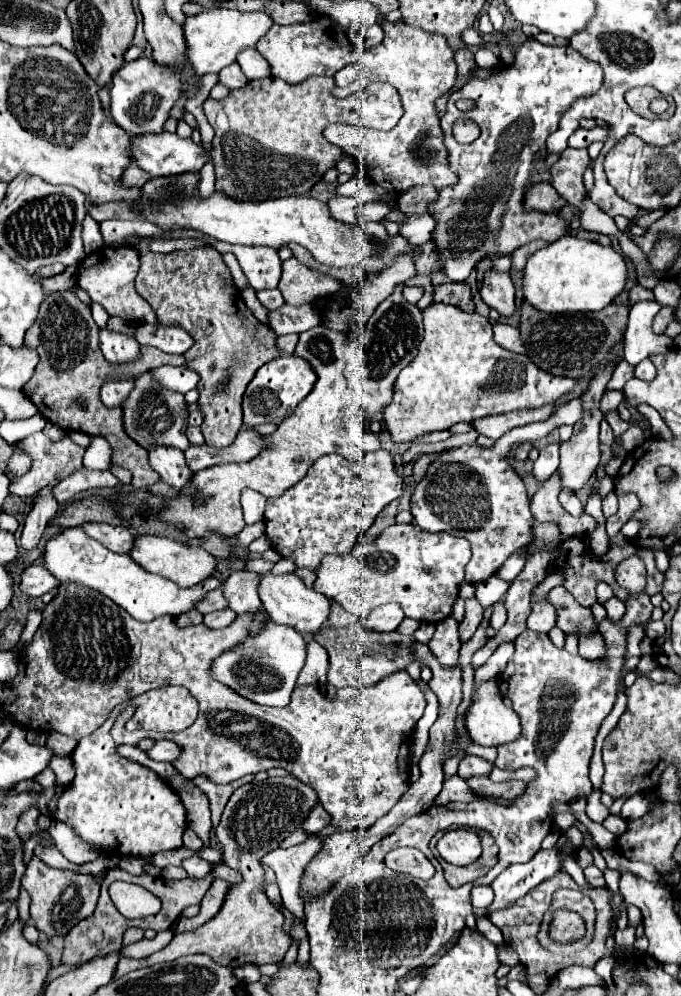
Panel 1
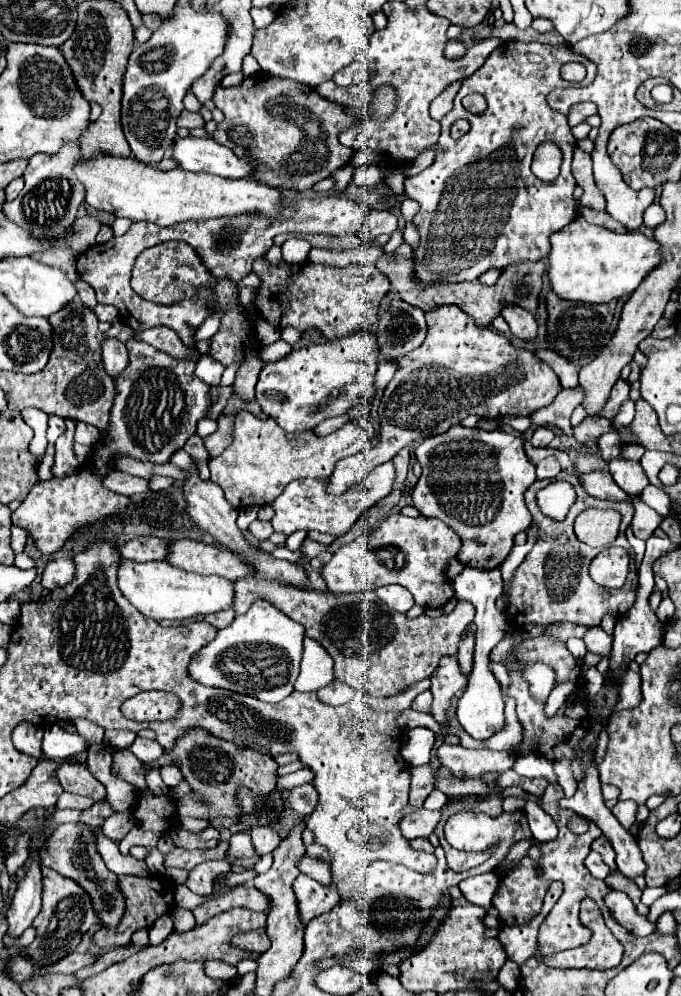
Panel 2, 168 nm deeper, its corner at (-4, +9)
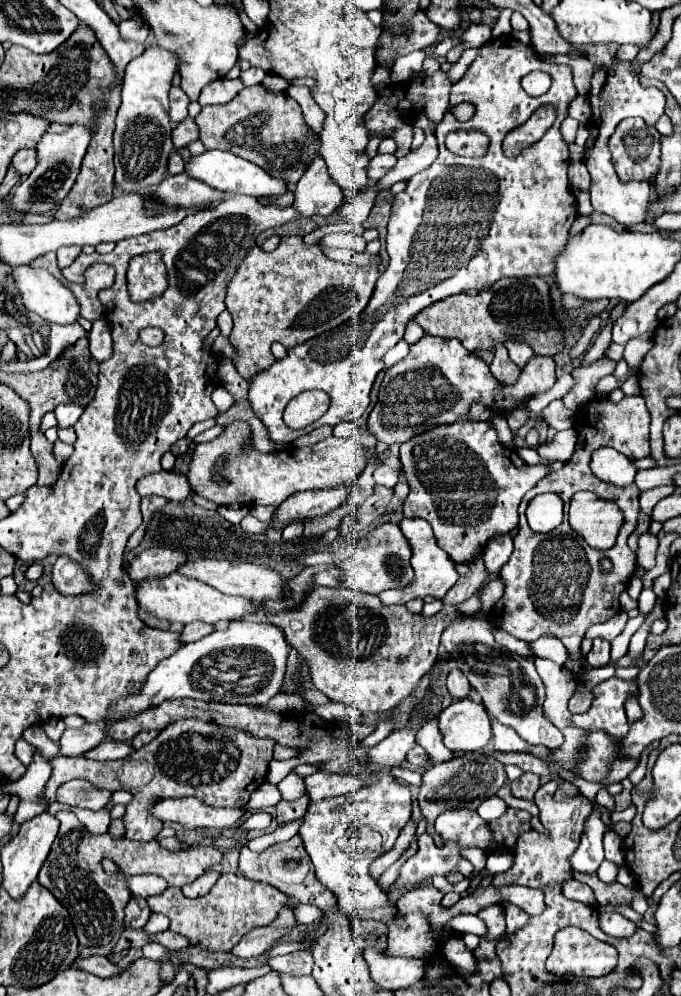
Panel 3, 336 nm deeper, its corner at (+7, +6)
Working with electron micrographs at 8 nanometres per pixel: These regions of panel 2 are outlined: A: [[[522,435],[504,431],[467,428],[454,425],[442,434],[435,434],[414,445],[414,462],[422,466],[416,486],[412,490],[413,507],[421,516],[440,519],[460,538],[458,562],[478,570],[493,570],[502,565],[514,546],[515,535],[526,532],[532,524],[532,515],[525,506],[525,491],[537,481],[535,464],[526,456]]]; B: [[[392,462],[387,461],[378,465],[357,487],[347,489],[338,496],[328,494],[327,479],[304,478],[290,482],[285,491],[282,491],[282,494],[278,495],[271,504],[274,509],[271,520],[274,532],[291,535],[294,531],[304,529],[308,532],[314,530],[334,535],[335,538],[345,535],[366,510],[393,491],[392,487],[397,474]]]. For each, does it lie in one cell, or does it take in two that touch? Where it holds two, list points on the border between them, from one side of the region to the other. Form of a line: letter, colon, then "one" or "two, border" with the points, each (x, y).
A: one
B: one

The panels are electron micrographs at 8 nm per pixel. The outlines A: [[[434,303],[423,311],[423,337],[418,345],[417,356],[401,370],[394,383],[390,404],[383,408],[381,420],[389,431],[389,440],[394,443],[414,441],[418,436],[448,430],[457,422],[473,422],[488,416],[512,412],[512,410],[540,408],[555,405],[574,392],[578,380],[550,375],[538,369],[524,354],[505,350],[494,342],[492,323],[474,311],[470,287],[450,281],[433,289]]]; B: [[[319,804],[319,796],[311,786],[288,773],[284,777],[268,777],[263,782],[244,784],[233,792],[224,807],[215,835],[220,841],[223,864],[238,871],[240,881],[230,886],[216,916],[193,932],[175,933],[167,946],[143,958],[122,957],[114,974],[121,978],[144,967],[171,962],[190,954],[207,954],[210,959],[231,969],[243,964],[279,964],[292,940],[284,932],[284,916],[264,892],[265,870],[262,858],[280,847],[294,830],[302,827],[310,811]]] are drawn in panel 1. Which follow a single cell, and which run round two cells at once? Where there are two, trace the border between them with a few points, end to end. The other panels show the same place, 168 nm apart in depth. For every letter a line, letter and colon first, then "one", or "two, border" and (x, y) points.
A: two, border (434, 303), (443, 302), (457, 305), (463, 310), (473, 311)
B: one

